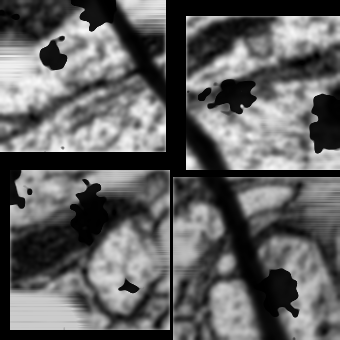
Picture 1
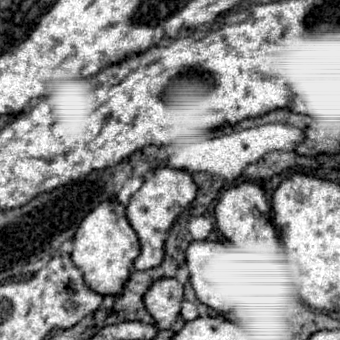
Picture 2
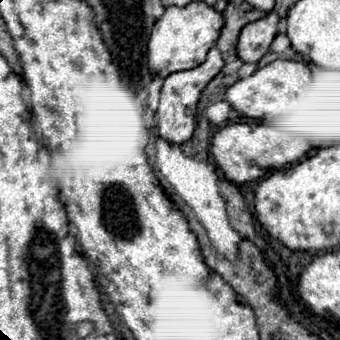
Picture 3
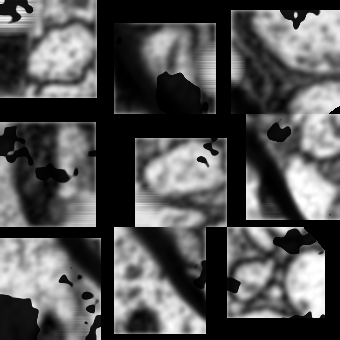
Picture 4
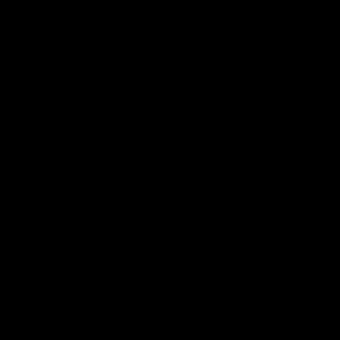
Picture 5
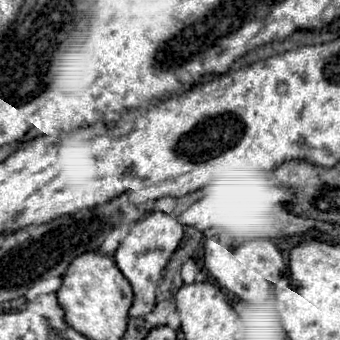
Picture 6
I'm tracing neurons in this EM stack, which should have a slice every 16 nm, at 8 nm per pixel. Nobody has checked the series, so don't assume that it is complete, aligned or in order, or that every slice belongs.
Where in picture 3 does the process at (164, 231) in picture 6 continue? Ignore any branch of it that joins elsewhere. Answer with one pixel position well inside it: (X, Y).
(178, 98)

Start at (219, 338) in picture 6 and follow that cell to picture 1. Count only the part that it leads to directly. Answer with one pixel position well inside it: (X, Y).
(234, 307)

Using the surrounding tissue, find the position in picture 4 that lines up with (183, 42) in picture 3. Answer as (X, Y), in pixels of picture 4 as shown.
(60, 59)

